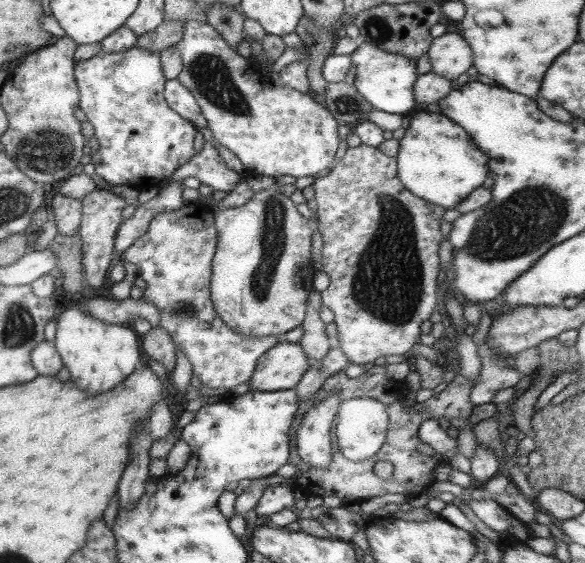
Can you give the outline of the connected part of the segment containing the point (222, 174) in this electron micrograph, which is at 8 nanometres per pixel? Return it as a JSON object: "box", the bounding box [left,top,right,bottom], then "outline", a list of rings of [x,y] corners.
{"box":[158,140,240,191],"outline":[[[203,140],[202,149],[190,161],[178,167],[174,174],[163,180],[158,187],[164,188],[170,182],[180,182],[188,177],[198,179],[201,185],[211,187],[214,191],[230,191],[238,184],[240,177],[232,169],[228,169],[210,142]]]}

